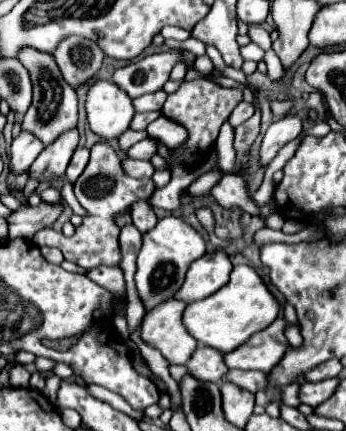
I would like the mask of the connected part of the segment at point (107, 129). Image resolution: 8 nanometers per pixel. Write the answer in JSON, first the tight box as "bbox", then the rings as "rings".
{"bbox":[86,79,134,141],"rings":[[[100,79],[94,81],[88,91],[86,113],[90,129],[110,141],[128,129],[134,117],[134,107],[132,99],[116,83]]]}

